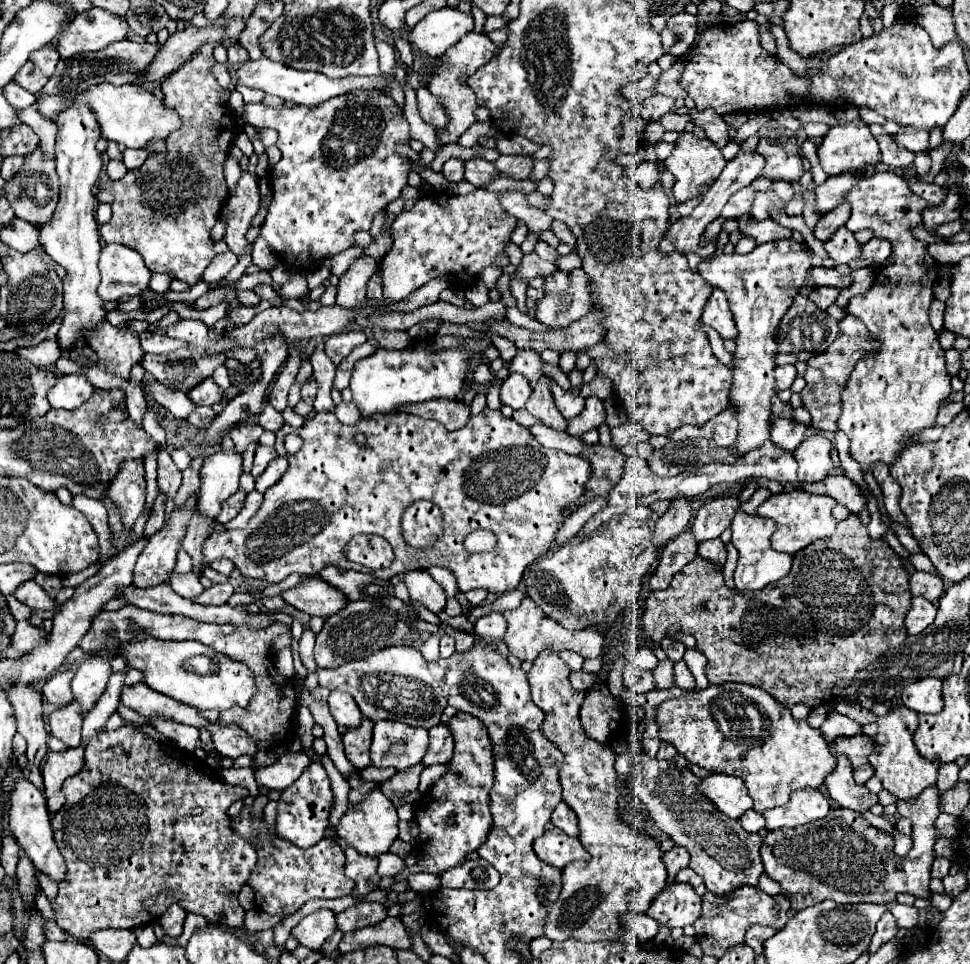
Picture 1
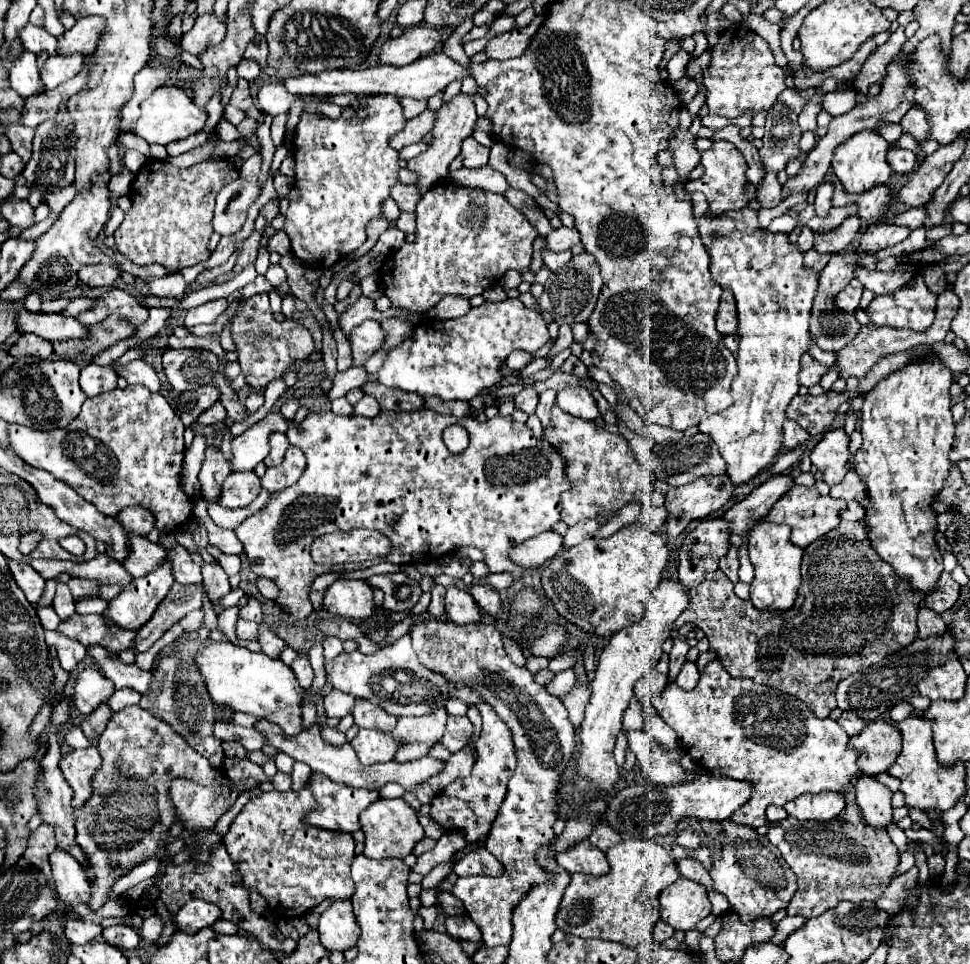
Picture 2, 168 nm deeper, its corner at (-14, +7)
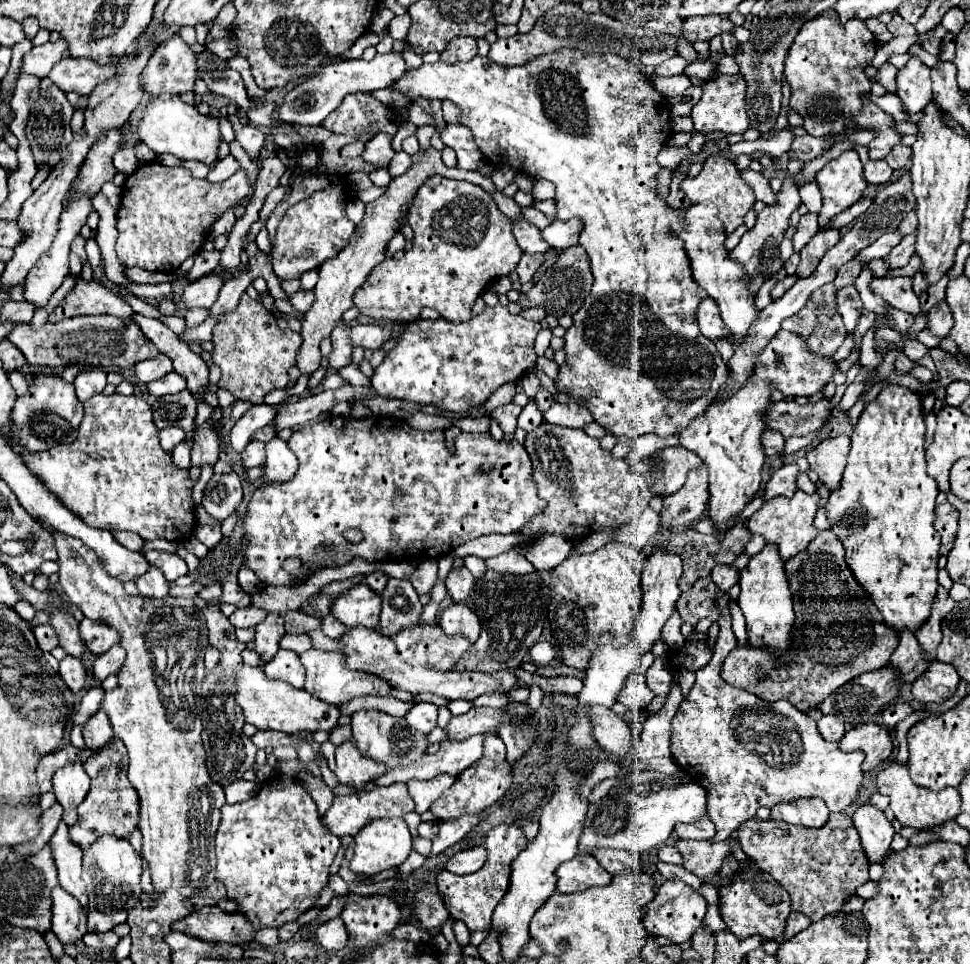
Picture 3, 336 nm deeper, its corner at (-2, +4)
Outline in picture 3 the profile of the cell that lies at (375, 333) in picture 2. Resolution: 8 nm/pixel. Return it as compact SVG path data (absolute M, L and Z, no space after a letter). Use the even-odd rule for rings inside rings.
M356 324L350 330L352 346L360 346L364 350L378 350L388 338L390 338L390 332L374 324Z

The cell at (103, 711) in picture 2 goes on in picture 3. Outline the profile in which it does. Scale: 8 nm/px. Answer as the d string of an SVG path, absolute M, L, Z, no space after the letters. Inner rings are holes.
M98 710L86 724L84 724L84 740L86 740L86 748L96 750L102 748L104 744L110 742L110 738L114 738L114 732L110 728L110 720L106 716L104 710Z

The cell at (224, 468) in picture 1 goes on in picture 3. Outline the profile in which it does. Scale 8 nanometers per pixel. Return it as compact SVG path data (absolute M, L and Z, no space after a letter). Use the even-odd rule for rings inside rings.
M258 404L258 406L252 406L232 428L230 432L230 448L242 456L246 444L250 442L252 434L258 430L258 428L264 428L268 422L272 422L276 416L276 410L268 404Z

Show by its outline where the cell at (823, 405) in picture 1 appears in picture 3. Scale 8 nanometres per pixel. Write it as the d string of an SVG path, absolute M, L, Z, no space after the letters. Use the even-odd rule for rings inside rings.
M938 302L938 304L928 312L928 316L930 316L930 332L932 332L934 336L938 336L938 338L948 336L950 328L952 328L952 324L954 324L952 312L950 312L948 304L946 304L946 302Z

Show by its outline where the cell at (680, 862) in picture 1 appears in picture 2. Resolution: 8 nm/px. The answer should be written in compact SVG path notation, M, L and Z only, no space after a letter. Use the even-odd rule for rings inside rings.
M684 829L678 833L676 837L676 843L680 843L682 847L690 847L690 849L696 849L700 845L700 835L696 829Z

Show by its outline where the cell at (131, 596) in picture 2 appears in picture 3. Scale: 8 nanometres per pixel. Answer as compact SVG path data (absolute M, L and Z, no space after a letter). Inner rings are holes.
M88 618L80 622L80 636L92 654L104 654L110 646L118 644L120 640L118 632L112 626L106 626L100 620L88 620Z

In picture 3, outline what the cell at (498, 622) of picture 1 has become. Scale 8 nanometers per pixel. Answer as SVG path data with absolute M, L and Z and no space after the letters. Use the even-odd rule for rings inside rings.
M462 566L458 572L450 572L448 578L446 578L446 588L448 588L448 594L452 596L454 602L464 602L470 594L472 594L472 588L474 588L474 578L472 574Z

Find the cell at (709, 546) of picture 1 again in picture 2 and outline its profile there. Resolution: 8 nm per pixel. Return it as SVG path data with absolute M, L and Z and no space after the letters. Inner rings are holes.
M730 547L728 555L720 559L720 569L724 571L724 575L732 583L738 583L738 567L740 567L740 563L738 563L738 551L734 547Z

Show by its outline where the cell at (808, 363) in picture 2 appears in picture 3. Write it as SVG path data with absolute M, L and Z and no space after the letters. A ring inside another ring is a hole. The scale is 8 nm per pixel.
M781 329L762 350L757 359L750 376L756 374L758 382L770 382L784 396L812 396L812 394L820 392L824 388L824 384L828 384L836 372L834 360L814 356L812 352L806 350L804 342L796 334Z

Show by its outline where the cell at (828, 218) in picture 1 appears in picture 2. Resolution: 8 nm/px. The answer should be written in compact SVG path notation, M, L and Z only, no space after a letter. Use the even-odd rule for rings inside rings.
M848 217L840 227L836 227L834 231L828 233L820 233L816 237L816 251L818 253L838 253L844 251L852 245L854 237L860 231L860 219L858 217Z

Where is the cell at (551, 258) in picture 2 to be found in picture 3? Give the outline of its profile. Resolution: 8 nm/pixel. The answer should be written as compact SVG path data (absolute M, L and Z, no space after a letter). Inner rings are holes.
M524 218L514 222L514 236L518 240L518 246L526 252L526 254L544 254L548 252L548 244L542 240L540 230L534 224L528 224Z

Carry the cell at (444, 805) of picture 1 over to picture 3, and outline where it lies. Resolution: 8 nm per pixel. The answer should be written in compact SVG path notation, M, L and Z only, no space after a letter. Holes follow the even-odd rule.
M494 732L484 734L484 754L478 762L474 762L470 768L466 768L460 776L456 776L456 782L442 792L442 796L430 806L430 812L438 820L456 820L462 814L480 814L486 808L490 808L494 802L498 802L512 786L512 768L506 762L506 746Z

